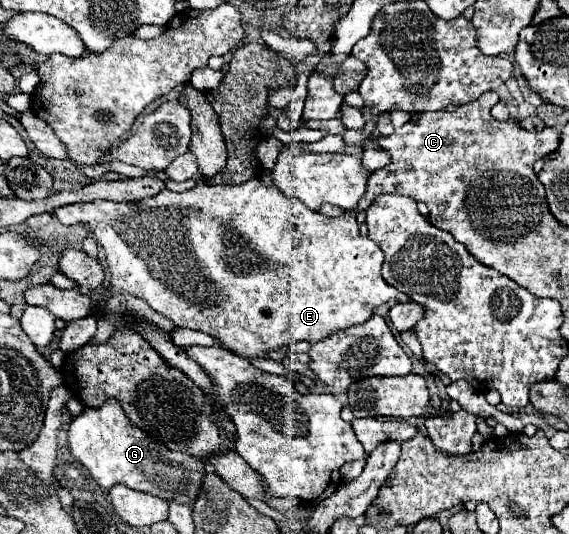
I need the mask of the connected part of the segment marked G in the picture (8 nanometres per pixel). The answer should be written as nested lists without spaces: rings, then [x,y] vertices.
[[[112,397],[98,409],[84,407],[82,413],[70,421],[68,447],[102,489],[124,483],[130,489],[154,493],[158,497],[164,497],[166,501],[174,499],[192,505],[206,473],[206,467],[200,459],[170,451],[166,449],[166,445],[154,441],[144,431],[134,427],[126,417],[122,405]]]

